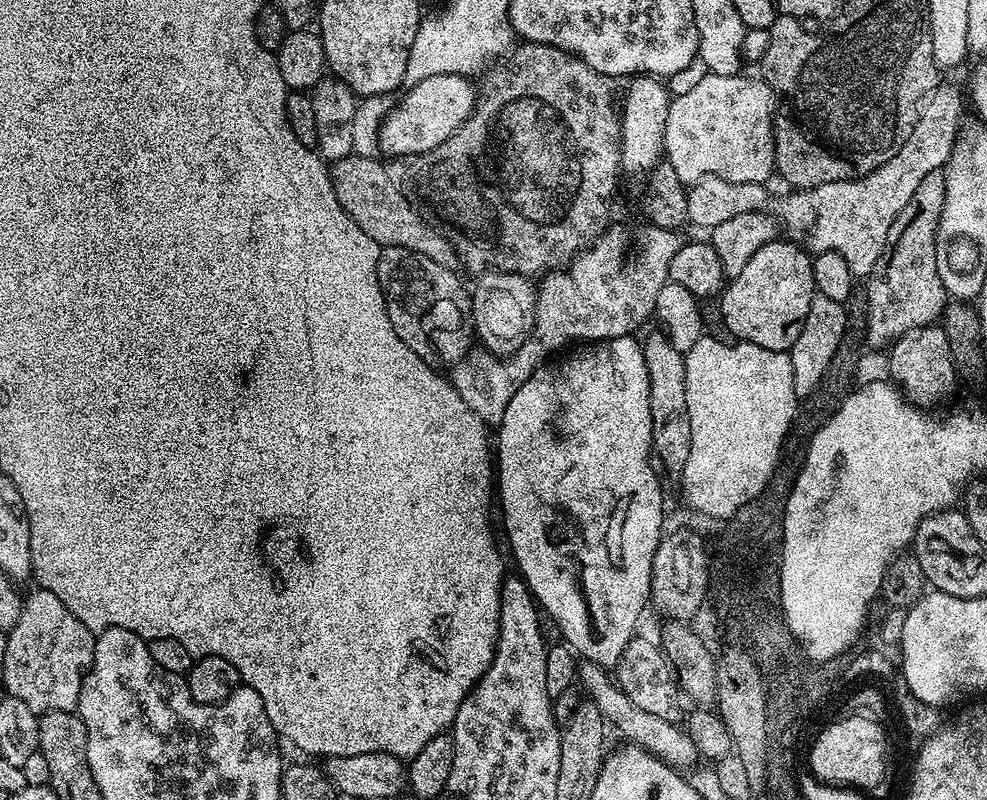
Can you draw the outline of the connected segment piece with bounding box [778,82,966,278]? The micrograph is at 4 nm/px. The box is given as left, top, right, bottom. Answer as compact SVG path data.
M941 82L932 91L932 95L924 101L920 109L920 117L906 142L902 142L902 150L890 158L882 166L878 166L870 174L860 176L857 180L843 180L842 182L826 182L817 188L805 188L803 190L789 191L789 196L784 196L780 200L780 216L778 224L783 235L794 244L799 244L801 248L809 253L817 252L837 252L846 258L846 266L850 266L853 277L867 278L872 275L874 266L878 258L882 258L882 250L888 241L890 226L894 226L894 218L902 214L902 206L910 202L910 197L914 190L926 178L926 174L938 172L947 164L952 147L956 145L958 131L961 129L960 115L966 108L966 100L960 97L960 92L954 85L948 82Z

